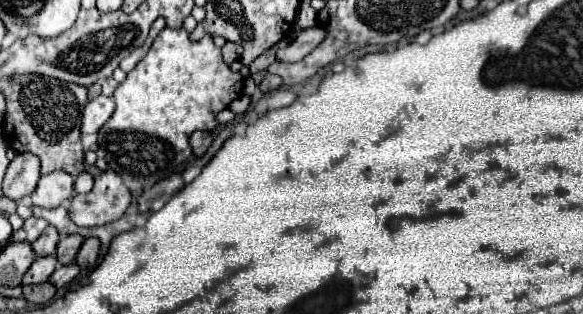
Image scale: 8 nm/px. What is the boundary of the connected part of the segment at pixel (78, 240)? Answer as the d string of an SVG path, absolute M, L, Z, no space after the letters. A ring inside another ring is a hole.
M72 234L72 236L64 236L60 242L58 242L58 250L56 250L56 258L60 264L72 264L80 246L84 242L84 236L80 234Z

